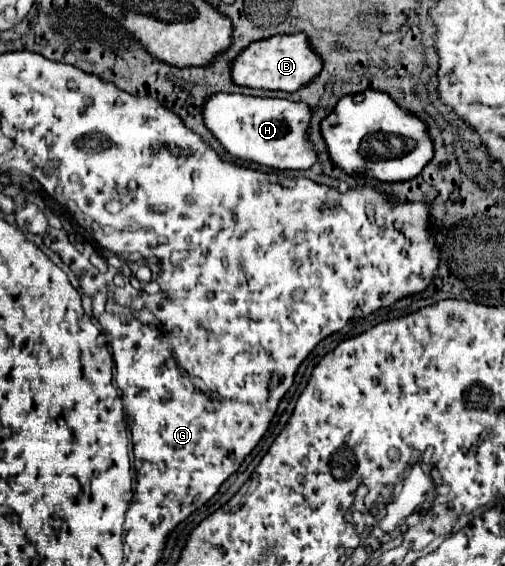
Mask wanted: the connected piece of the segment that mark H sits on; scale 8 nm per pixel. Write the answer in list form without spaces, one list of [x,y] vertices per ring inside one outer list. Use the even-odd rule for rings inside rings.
[[[214,94],[208,98],[204,106],[204,120],[210,132],[222,142],[222,146],[236,158],[254,160],[258,164],[276,168],[276,170],[306,170],[318,162],[318,154],[310,142],[308,128],[310,128],[312,108],[304,102],[290,102],[282,98],[254,98],[244,94]]]

